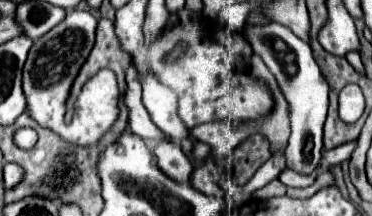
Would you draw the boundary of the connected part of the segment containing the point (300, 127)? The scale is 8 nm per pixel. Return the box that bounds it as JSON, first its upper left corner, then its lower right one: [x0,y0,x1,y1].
[241,22,329,174]

